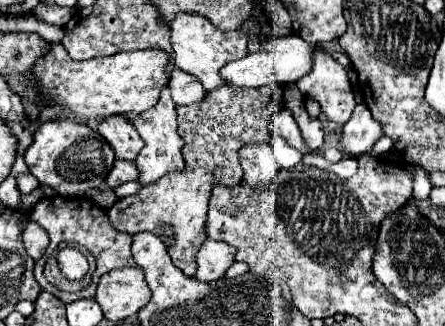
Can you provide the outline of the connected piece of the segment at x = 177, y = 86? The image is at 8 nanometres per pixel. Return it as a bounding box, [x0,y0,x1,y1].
[170,68,206,104]

